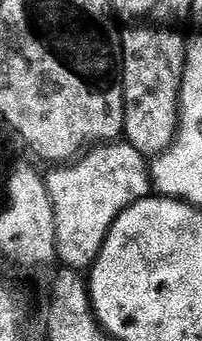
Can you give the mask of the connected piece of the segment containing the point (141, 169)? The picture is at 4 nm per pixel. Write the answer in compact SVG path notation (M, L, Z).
M116 141L114 143L106 143L98 145L93 149L90 149L80 160L74 161L72 164L61 164L52 167L49 174L46 173L46 186L48 188L48 194L51 196L53 211L56 214L56 238L57 238L57 257L58 261L65 265L68 269L76 270L89 270L95 260L98 258L99 252L102 250L102 246L105 243L106 237L110 232L110 228L113 227L115 220L126 210L129 206L133 206L134 203L148 197L152 193L152 175L149 167L148 159L146 155L141 154L138 150L129 143Z

